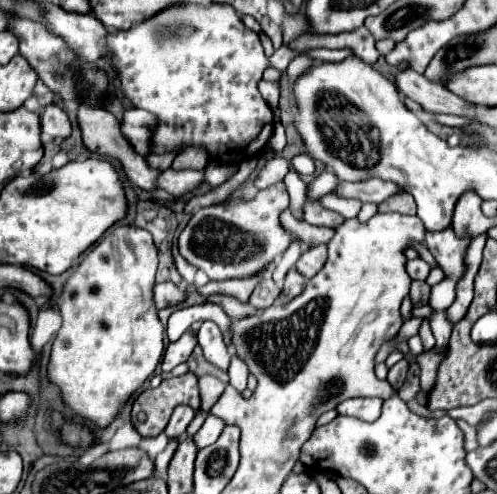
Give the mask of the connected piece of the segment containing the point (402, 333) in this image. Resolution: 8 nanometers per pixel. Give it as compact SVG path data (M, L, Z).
M413 317L409 321L405 321L397 335L399 341L407 341L410 337L418 334L419 327L423 318Z

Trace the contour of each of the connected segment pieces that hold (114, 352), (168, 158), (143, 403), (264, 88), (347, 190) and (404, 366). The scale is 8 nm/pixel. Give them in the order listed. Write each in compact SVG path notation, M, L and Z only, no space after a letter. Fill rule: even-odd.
M121 225L109 237L103 237L69 277L61 291L63 325L53 341L49 361L49 381L59 387L63 401L81 417L93 421L93 427L107 427L123 403L155 371L163 347L163 325L153 305L151 289L155 285L157 247L149 231L137 225Z
M149 153L149 155L145 155L147 163L149 163L151 167L159 169L159 171L169 169L169 167L171 167L171 163L173 163L173 157L175 157L175 153L165 153L165 155L155 155L155 153Z
M187 371L181 377L163 379L157 389L145 389L137 395L133 403L133 425L143 437L153 437L165 431L169 417L177 405L189 405L195 411L201 409L201 397L199 397L199 385L195 373ZM143 411L147 419L139 423L137 413Z
M262 79L259 82L258 89L264 98L264 100L268 103L268 105L275 109L279 105L279 96L280 96L280 85L279 83L271 83Z
M367 179L361 183L347 183L341 181L333 193L345 199L359 199L363 203L383 203L387 197L391 197L393 193L401 191L401 187L397 187L395 183L389 181L381 181L381 179Z
M401 359L397 365L393 365L393 367L389 369L389 377L387 377L387 381L389 381L395 389L399 389L399 387L403 385L403 381L405 381L407 369L409 369L409 363L407 363L405 359Z

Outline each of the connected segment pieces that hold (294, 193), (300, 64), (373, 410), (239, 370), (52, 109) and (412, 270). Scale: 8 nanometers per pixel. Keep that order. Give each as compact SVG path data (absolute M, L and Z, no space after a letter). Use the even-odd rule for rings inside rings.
M289 171L285 177L285 185L289 189L291 195L291 213L303 221L303 203L305 203L305 193L307 193L307 185L301 181L301 177L297 175L297 171Z
M297 55L291 63L289 63L289 67L287 67L287 73L289 73L289 79L293 81L293 79L297 79L299 77L299 73L303 73L307 67L309 67L309 63L311 63L313 59L309 57L309 55Z
M378 397L345 399L343 403L339 403L337 413L357 417L361 421L375 421L381 414L382 405L383 400ZM373 401L377 401L377 405L373 405Z
M233 355L231 365L229 365L229 385L235 387L239 393L243 393L247 387L247 375L249 375L247 365L243 361L239 361L237 355Z
M49 103L43 113L41 113L41 131L51 135L51 137L69 137L71 133L71 123L65 111L61 111L55 103Z
M421 257L413 259L413 261L407 261L407 273L411 279L427 279L429 271L431 271L431 265L427 261L423 261Z

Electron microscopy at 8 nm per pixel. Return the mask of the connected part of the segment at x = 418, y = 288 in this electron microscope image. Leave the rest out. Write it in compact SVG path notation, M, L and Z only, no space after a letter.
M413 281L411 283L411 303L413 307L421 307L421 305L429 305L429 295L431 295L431 287L425 281Z

